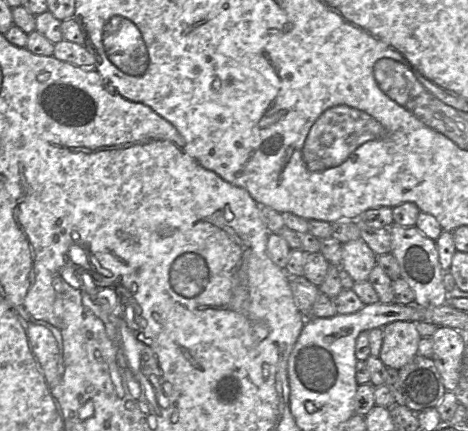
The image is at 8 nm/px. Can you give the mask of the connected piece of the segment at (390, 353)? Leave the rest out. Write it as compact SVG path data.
M395 321L383 330L383 341L379 359L385 367L401 369L417 354L421 336L417 330L417 322Z

